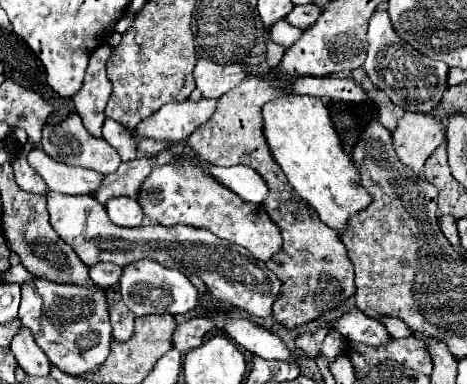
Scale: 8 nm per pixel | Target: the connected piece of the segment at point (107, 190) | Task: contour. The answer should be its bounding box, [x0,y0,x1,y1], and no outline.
[91,156,153,204]

